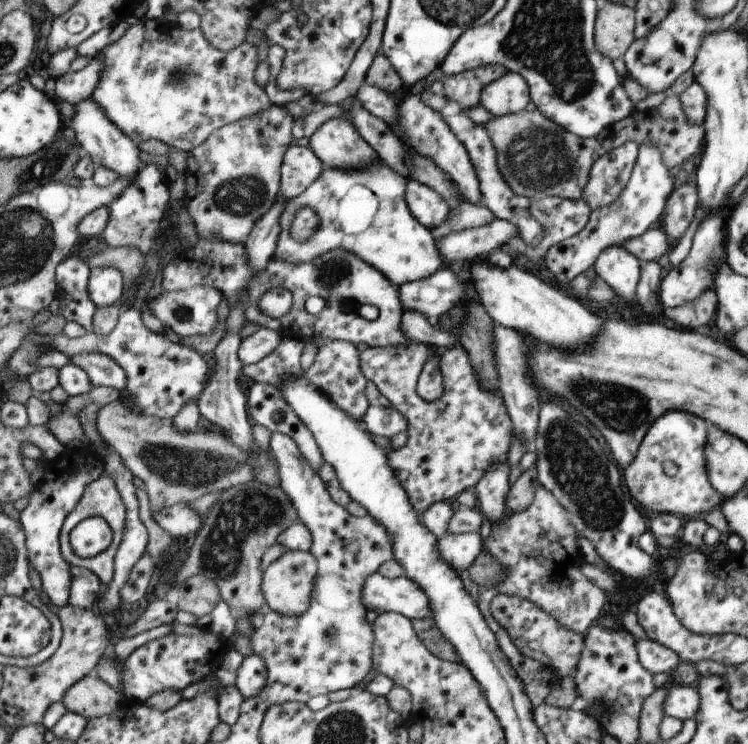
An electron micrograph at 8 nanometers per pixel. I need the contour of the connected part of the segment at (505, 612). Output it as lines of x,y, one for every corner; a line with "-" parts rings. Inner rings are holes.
496,594
489,602
489,612
501,624
504,632
523,656
528,656
531,660
537,660
539,664
547,666
553,670
557,676
556,681
563,676
571,678
575,674
575,667
580,659
580,652
583,646
583,634
575,634
571,630
565,630
557,624
553,616
549,616
543,608
533,604
527,599
519,599
517,596

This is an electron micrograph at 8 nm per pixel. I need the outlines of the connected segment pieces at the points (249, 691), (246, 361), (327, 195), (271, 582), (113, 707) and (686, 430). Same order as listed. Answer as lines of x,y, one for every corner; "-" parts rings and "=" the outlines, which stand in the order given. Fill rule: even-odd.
252,654
243,658
237,667
235,686
243,698
259,694
259,690
265,686
267,670
263,662
259,656
=
259,328
246,338
240,340
237,348
237,358
243,366
257,364
261,358
265,358
269,352
281,342
282,336
266,328
=
381,160
359,170
324,168
307,191
283,204
273,258
287,264
301,264
341,248
378,269
390,282
393,280
391,283
398,289
407,282
433,276
445,262
437,252
432,232
409,212
404,197
405,184
407,178
393,172
-
291,204
297,210
299,206
311,208
319,219
319,226
315,234
307,238
307,244
291,244
287,224
=
287,550
265,567
263,595
265,604
273,612
283,616
299,616
307,611
312,600
313,584
316,581
316,557
309,551
=
94,674
79,680
64,696
68,712
93,720
117,712
126,696
=
667,412
647,430
641,452
633,456
633,462
624,468
625,486
632,493
633,500
649,512
677,514
683,518
696,518
719,507
723,499
717,494
705,474
703,446
707,428
701,418
685,412

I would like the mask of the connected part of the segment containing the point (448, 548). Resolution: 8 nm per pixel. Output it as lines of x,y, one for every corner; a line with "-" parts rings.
479,532
458,535
444,533
437,540
437,552
445,564
448,564
453,572
462,572
463,574
467,573
471,562
479,556
481,548

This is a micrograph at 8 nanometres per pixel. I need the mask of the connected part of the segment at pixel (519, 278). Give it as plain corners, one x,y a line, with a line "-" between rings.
479,258
469,260
469,280
479,294
483,310
494,324
505,328
527,332
537,340
545,340
545,344
557,344
557,348
579,348
593,336
601,320
587,312
577,300
569,298
561,290
541,282
533,273
520,270
514,265
497,267
489,262
485,263

